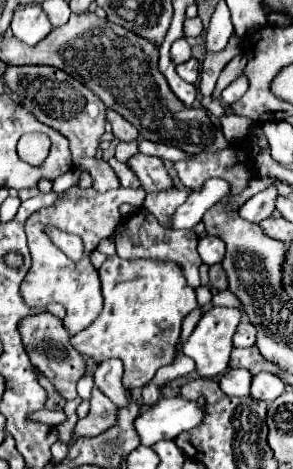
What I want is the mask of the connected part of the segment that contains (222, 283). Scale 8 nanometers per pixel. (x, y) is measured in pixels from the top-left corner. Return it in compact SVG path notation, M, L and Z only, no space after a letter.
M215 264L209 268L209 282L217 290L227 290L227 274L223 272L221 264Z

